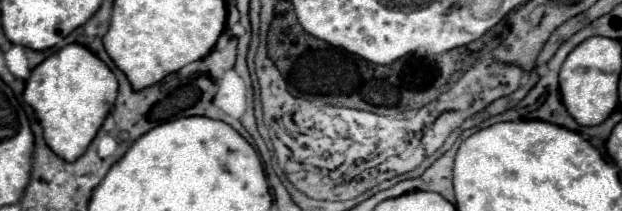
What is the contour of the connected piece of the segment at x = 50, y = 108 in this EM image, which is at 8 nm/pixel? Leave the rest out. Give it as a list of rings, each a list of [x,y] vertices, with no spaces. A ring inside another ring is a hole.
[[[68,44],[32,70],[26,80],[24,100],[34,108],[44,128],[44,140],[54,154],[74,162],[100,130],[116,100],[116,90],[118,80],[114,72],[96,54],[82,44]]]

